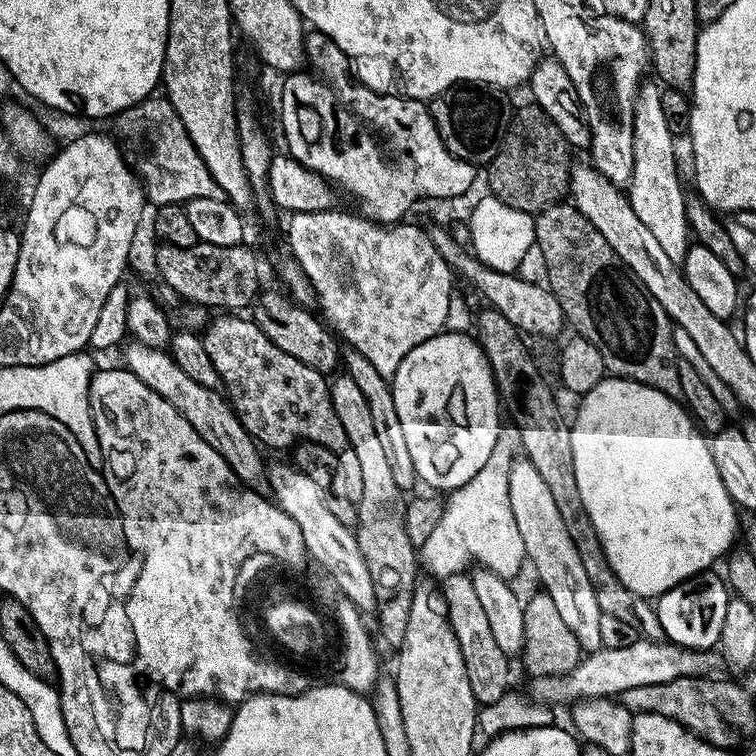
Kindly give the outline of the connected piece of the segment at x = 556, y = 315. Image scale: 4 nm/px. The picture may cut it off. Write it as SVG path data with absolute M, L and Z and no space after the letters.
M428 226L426 231L430 242L433 242L438 254L442 255L445 264L450 265L459 277L461 275L468 280L487 299L485 301L489 307L498 310L511 325L527 335L552 338L559 334L566 321L561 304L550 288L524 281L515 273L494 271L492 268L486 267L471 251L462 248L464 246L450 230L447 231L440 226Z

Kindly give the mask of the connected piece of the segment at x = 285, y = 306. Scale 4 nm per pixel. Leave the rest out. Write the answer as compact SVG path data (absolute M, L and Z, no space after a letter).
M261 291L251 305L250 318L260 327L262 334L266 334L278 350L286 350L290 358L298 358L298 362L306 362L306 366L322 373L335 373L342 360L342 348L337 337L319 319L316 321L307 307L291 302L283 291L280 292Z

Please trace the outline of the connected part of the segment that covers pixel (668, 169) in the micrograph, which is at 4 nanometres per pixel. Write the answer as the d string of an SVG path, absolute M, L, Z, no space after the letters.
M641 83L634 102L634 170L626 185L626 195L634 214L650 229L650 234L662 245L662 251L677 262L683 261L690 247L690 229L686 218L686 191L680 185L680 176L676 173L676 144L670 126L666 126L666 114L662 111L662 88L659 83Z

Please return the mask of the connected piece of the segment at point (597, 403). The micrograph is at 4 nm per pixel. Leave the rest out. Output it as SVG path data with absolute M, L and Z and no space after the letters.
M606 378L602 382L598 382L598 386L594 386L594 390L590 390L579 401L580 409L576 412L576 420L571 421L572 425L572 445L574 446L574 478L578 478L578 491L582 494L582 506L586 506L586 514L590 518L590 522L594 522L594 530L598 534L598 538L602 542L602 550L606 554L606 558L610 562L610 566L614 570L614 574L618 578L618 582L622 582L622 586L626 586L626 590L634 590L634 594L643 596L645 598L659 598L664 592L670 591L672 587L678 586L684 580L688 580L693 576L699 575L701 572L709 571L713 567L712 563L721 556L727 557L733 551L734 545L738 540L738 507L736 503L730 498L730 494L726 494L726 486L722 486L722 478L718 474L718 466L714 466L714 458L712 457L712 445L709 437L698 427L695 420L692 419L687 407L677 397L667 396L658 390L654 390L645 384L639 384L633 380L625 380L623 378Z

